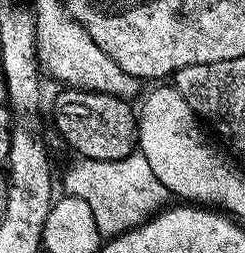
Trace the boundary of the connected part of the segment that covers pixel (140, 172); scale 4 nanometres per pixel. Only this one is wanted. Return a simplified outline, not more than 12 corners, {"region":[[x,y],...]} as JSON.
{"region":[[139,152],[85,158],[64,174],[102,236],[125,234],[169,205]]}

